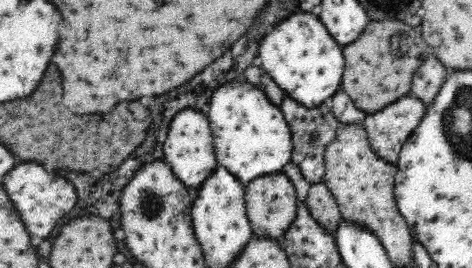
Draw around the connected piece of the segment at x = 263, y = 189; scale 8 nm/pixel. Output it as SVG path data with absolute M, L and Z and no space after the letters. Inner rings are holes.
M277 172L254 179L244 186L244 190L246 214L255 237L281 241L296 216L298 200L293 182L284 172Z

